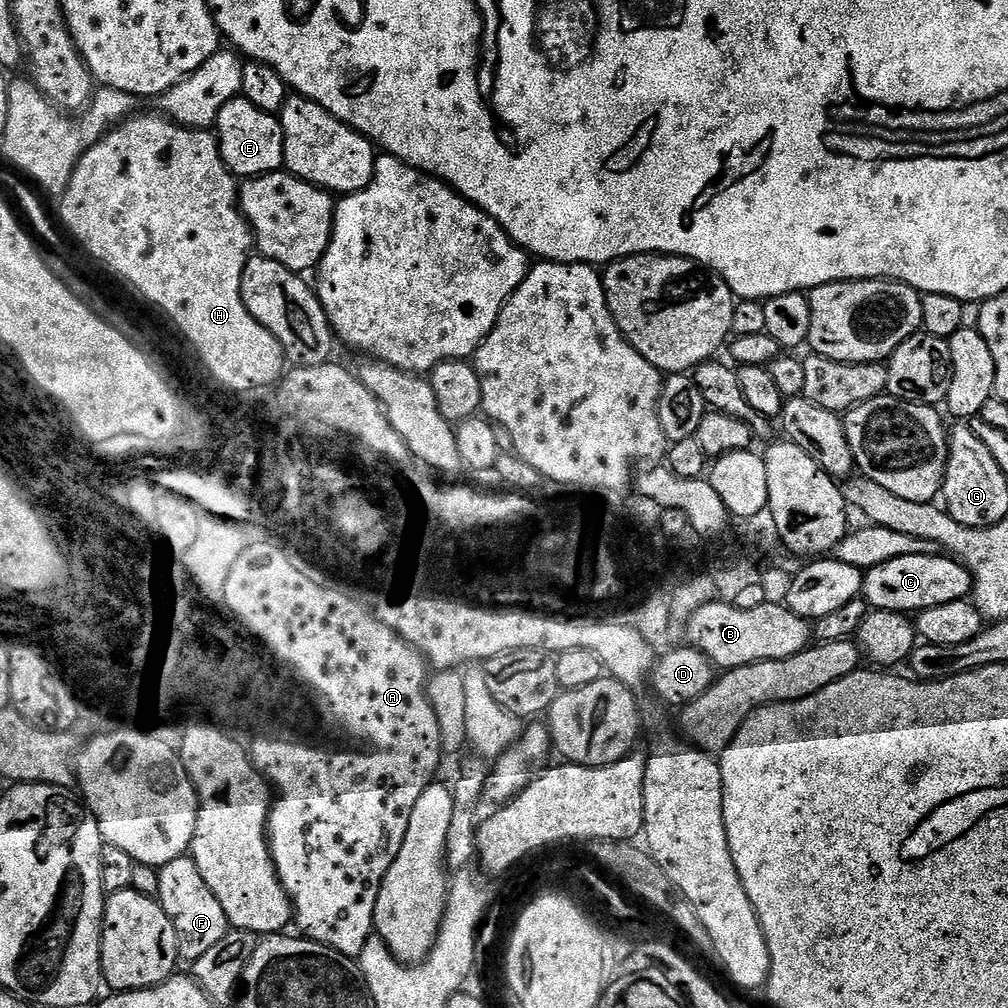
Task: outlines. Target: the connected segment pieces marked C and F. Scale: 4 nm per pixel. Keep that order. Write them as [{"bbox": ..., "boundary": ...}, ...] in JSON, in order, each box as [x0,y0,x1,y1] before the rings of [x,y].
[{"bbox":[862,554,972,614],"boundary":[[[910,554],[908,557],[892,558],[864,572],[862,598],[872,610],[919,614],[928,608],[946,606],[946,602],[967,600],[971,596],[972,575],[959,560],[948,554]]]},{"bbox":[158,855,230,962],"boundary":[[[191,855],[174,858],[174,862],[166,862],[159,869],[158,899],[162,910],[166,910],[166,918],[174,922],[174,934],[178,934],[180,960],[194,962],[202,958],[202,954],[207,954],[220,939],[226,938],[230,931],[226,910],[222,910],[210,886],[206,886],[206,881],[202,879],[202,873]]]}]

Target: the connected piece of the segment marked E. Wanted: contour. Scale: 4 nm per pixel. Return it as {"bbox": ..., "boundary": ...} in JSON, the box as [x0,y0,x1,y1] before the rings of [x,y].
{"bbox":[214,98,284,178],"boundary":[[[237,98],[226,102],[214,125],[216,141],[220,143],[220,157],[237,178],[261,176],[284,168],[284,131],[279,115],[258,110],[254,102]]]}

